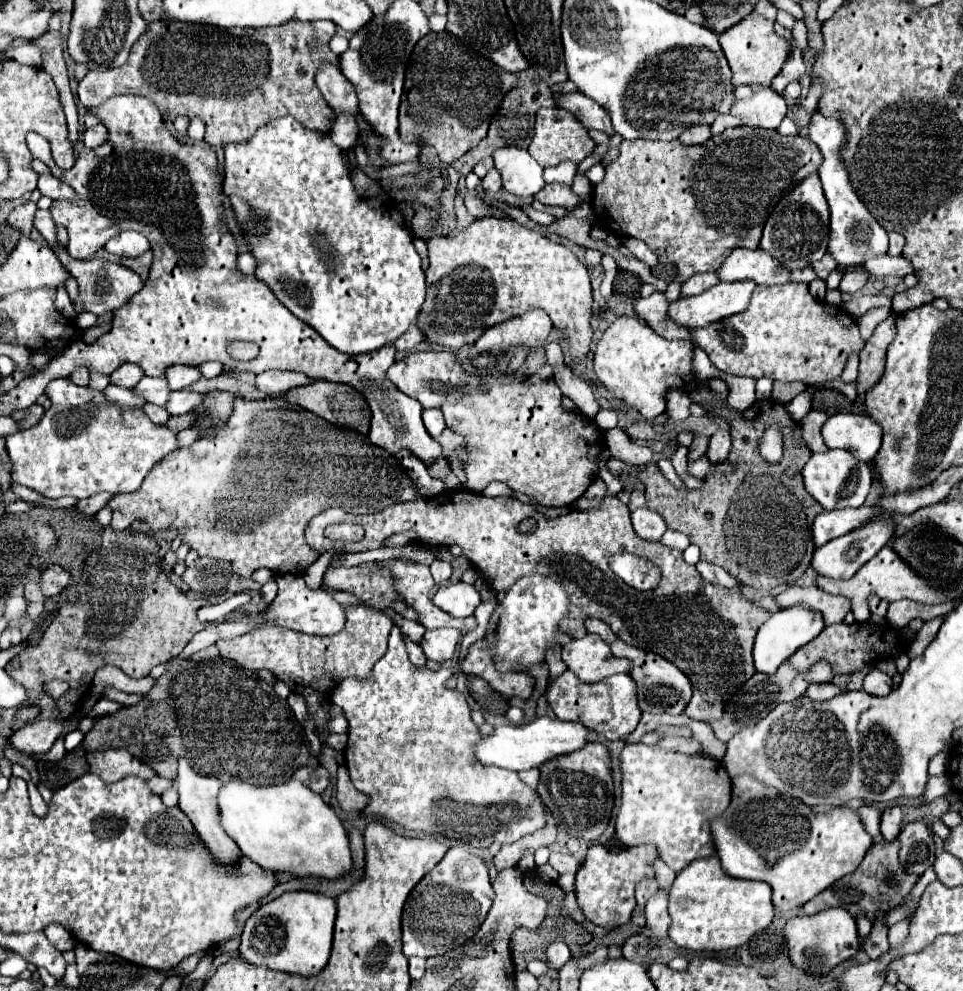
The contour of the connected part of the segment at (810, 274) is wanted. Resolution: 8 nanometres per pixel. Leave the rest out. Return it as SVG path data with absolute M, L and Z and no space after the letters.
M807 267L807 269L801 269L801 271L793 271L791 275L789 275L789 279L793 281L793 283L811 283L813 279L817 279L817 275L815 275L815 271L811 269L811 267Z

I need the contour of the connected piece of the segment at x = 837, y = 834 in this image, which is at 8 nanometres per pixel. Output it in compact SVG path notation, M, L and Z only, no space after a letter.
M749 775L733 779L731 805L711 823L711 831L727 875L769 883L777 911L801 909L831 883L853 873L873 843L857 811L837 807L827 813L813 813L799 799L781 795Z

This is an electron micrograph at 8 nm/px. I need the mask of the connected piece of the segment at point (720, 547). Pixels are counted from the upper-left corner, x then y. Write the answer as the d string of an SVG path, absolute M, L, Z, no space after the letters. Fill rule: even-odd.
M699 385L689 397L699 405L713 403L715 413L729 421L733 449L727 461L733 463L735 471L731 475L711 473L701 489L679 491L663 477L657 465L649 463L635 473L645 485L645 507L657 511L669 529L685 533L701 549L703 561L723 567L743 585L763 591L797 581L809 567L815 551L813 519L825 511L803 485L801 469L809 461L811 451L801 437L801 427L787 413L785 405L777 401L757 401L747 411L735 413L705 385ZM773 425L783 433L783 457L779 463L769 463L759 453L759 441Z

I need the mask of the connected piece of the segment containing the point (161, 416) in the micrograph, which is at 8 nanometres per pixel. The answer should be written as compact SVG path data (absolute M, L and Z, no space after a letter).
M145 403L141 409L143 409L145 415L149 415L149 419L151 419L153 423L165 425L167 419L169 419L169 413L167 413L163 407L157 407L157 405L151 405L151 403Z

